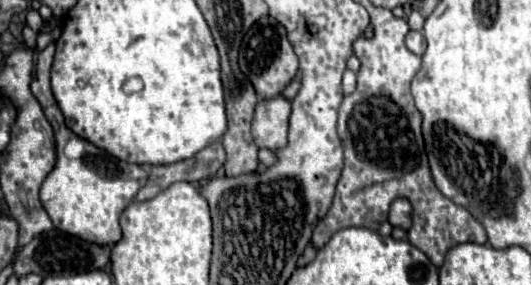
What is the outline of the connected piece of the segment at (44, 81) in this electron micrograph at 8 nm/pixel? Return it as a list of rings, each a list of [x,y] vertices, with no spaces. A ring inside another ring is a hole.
[[[51,43],[49,47],[45,47],[39,53],[37,75],[31,83],[31,91],[37,97],[37,101],[43,105],[45,117],[49,119],[49,123],[55,131],[55,141],[57,141],[57,165],[43,181],[41,203],[57,229],[61,229],[69,235],[75,235],[83,241],[89,241],[89,243],[115,245],[117,241],[121,241],[119,215],[135,199],[137,191],[147,183],[149,175],[141,165],[131,165],[127,161],[115,159],[115,157],[99,151],[93,145],[87,145],[87,151],[91,151],[91,153],[87,153],[87,157],[81,157],[81,159],[65,157],[63,149],[65,149],[67,141],[73,137],[73,131],[67,129],[63,113],[57,107],[57,101],[51,93],[49,71],[51,71],[53,55],[55,55],[55,43]]]

